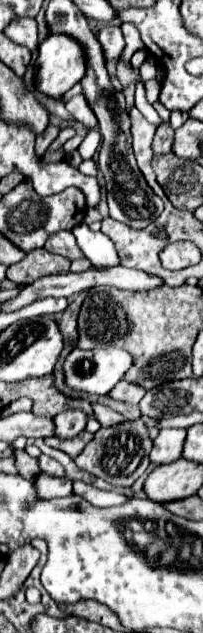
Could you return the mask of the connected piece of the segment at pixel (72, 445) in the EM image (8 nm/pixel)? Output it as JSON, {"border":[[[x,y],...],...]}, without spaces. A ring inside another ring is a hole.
{"border":[[[83,430],[79,436],[75,436],[73,440],[59,440],[59,438],[47,438],[45,442],[51,446],[51,448],[57,448],[57,450],[61,450],[61,452],[65,452],[65,454],[69,454],[71,458],[75,458],[85,446],[87,446],[87,442],[91,442],[91,438],[93,438],[93,434],[91,432],[87,432],[87,430]]]}

